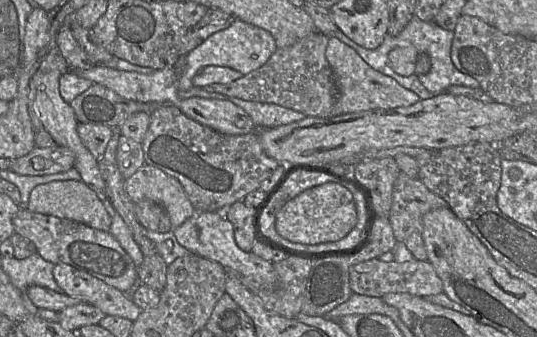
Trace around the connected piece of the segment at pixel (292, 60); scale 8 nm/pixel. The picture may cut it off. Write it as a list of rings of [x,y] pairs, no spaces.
[[[314,32],[294,44],[277,48],[260,68],[226,84],[210,84],[202,89],[245,101],[273,103],[312,117],[334,117],[331,110],[338,99],[332,69],[326,59],[328,36]]]

